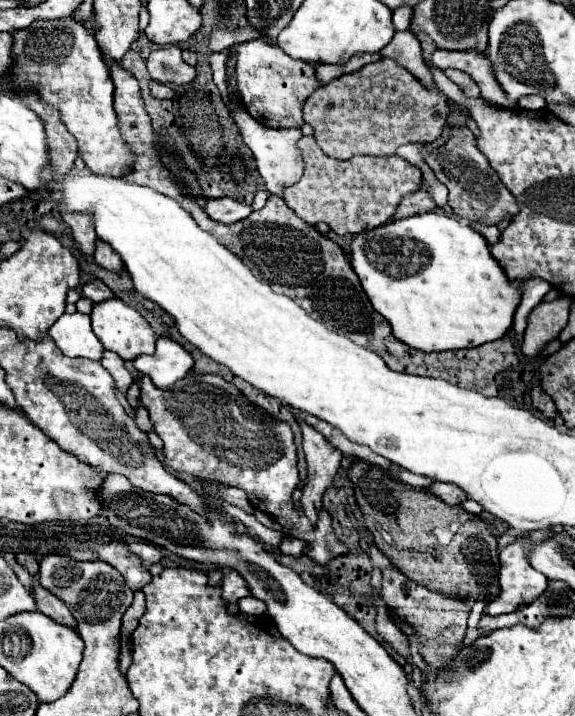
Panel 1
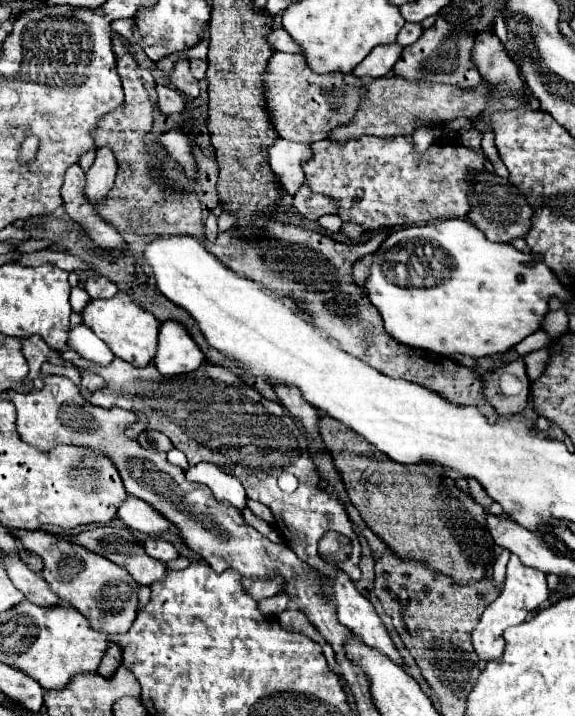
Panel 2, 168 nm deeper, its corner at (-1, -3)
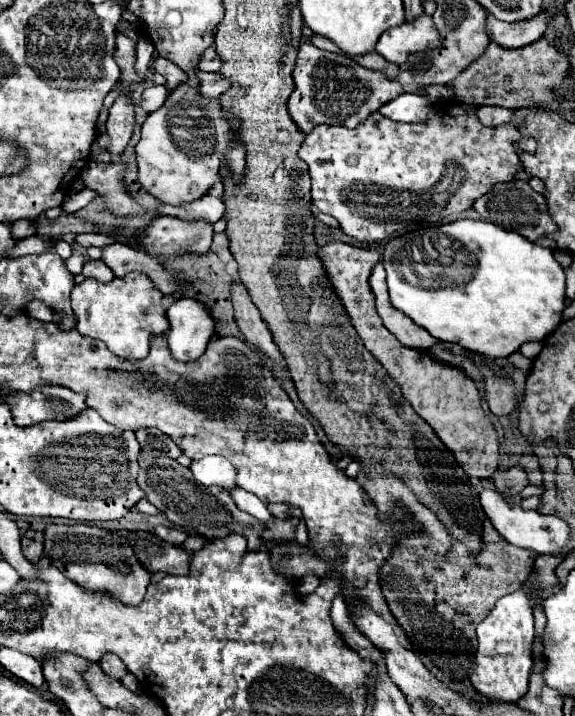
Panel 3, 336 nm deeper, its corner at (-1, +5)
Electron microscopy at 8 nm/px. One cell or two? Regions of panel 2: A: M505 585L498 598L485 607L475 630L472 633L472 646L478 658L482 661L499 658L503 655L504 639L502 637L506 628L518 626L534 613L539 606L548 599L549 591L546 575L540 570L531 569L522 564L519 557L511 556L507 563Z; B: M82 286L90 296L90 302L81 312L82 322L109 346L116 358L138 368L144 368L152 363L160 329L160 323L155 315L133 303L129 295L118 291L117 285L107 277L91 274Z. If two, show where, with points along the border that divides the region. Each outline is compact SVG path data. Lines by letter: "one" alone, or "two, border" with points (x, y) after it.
A: one
B: two, border (118, 292), (108, 298), (90, 299)

